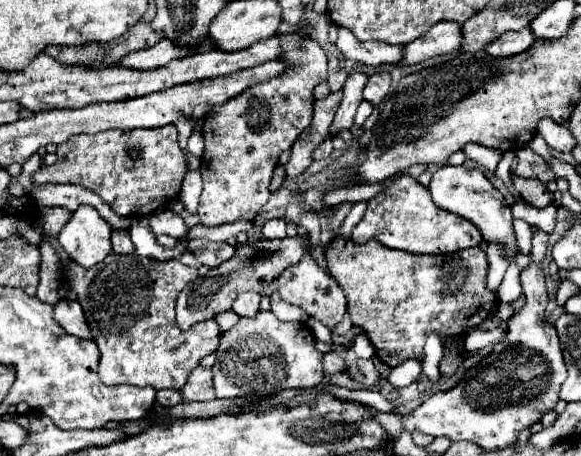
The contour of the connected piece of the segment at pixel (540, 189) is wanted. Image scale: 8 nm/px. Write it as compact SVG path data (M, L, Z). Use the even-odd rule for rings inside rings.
M516 173L510 175L512 183L514 183L514 189L520 193L520 197L534 205L534 207L546 207L550 203L550 195L546 191L546 185L538 179L524 179L524 177L518 177Z

